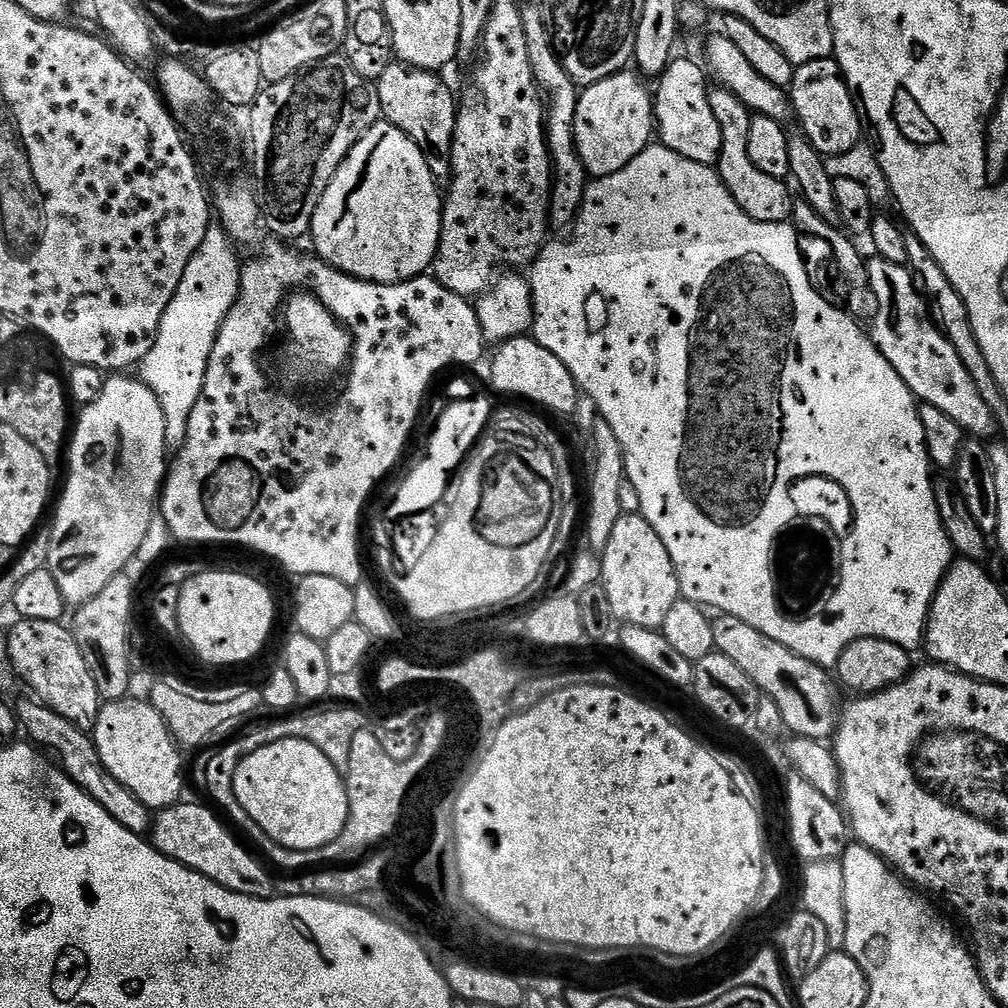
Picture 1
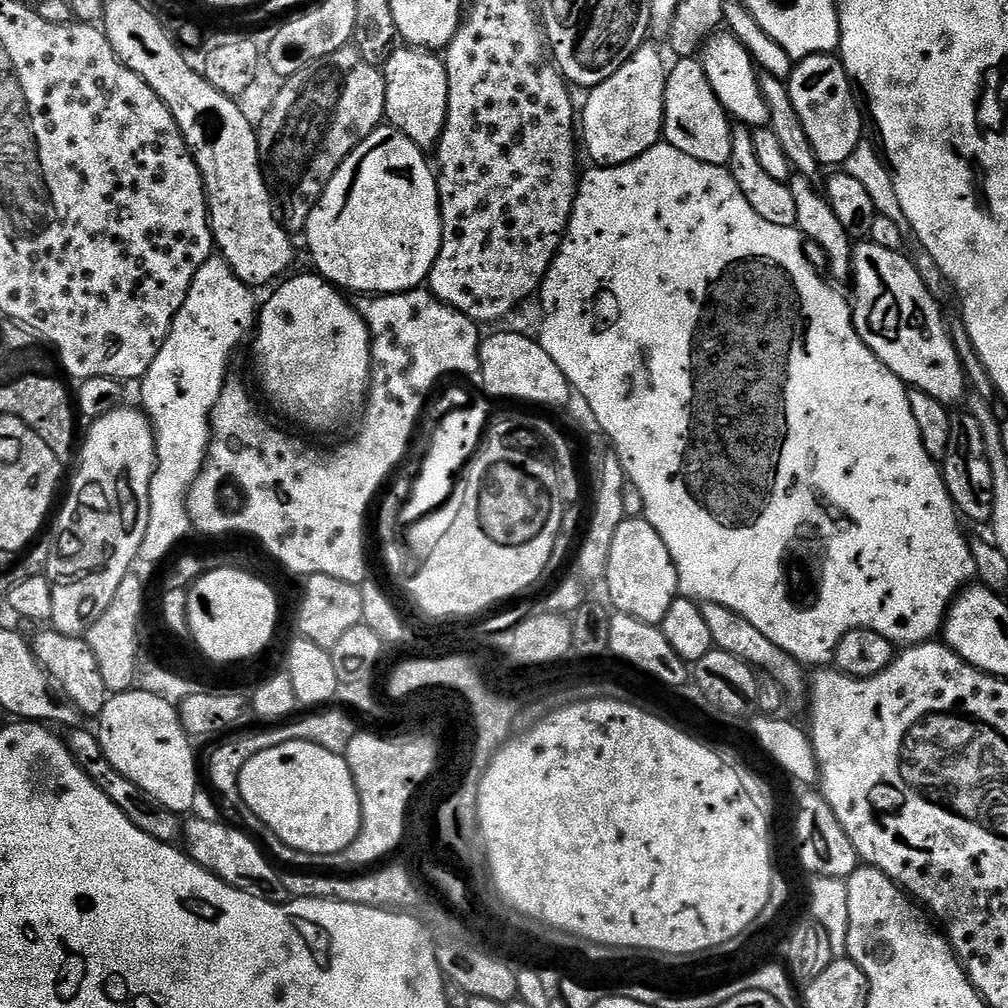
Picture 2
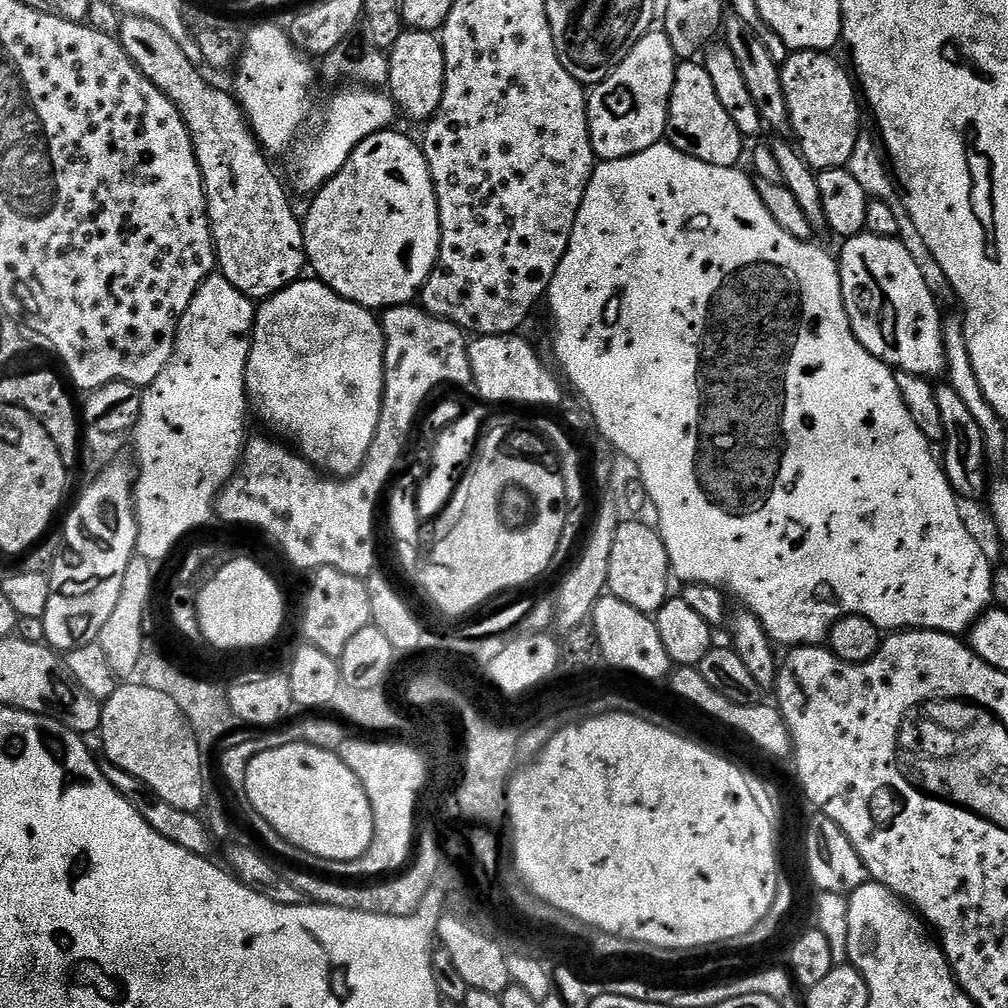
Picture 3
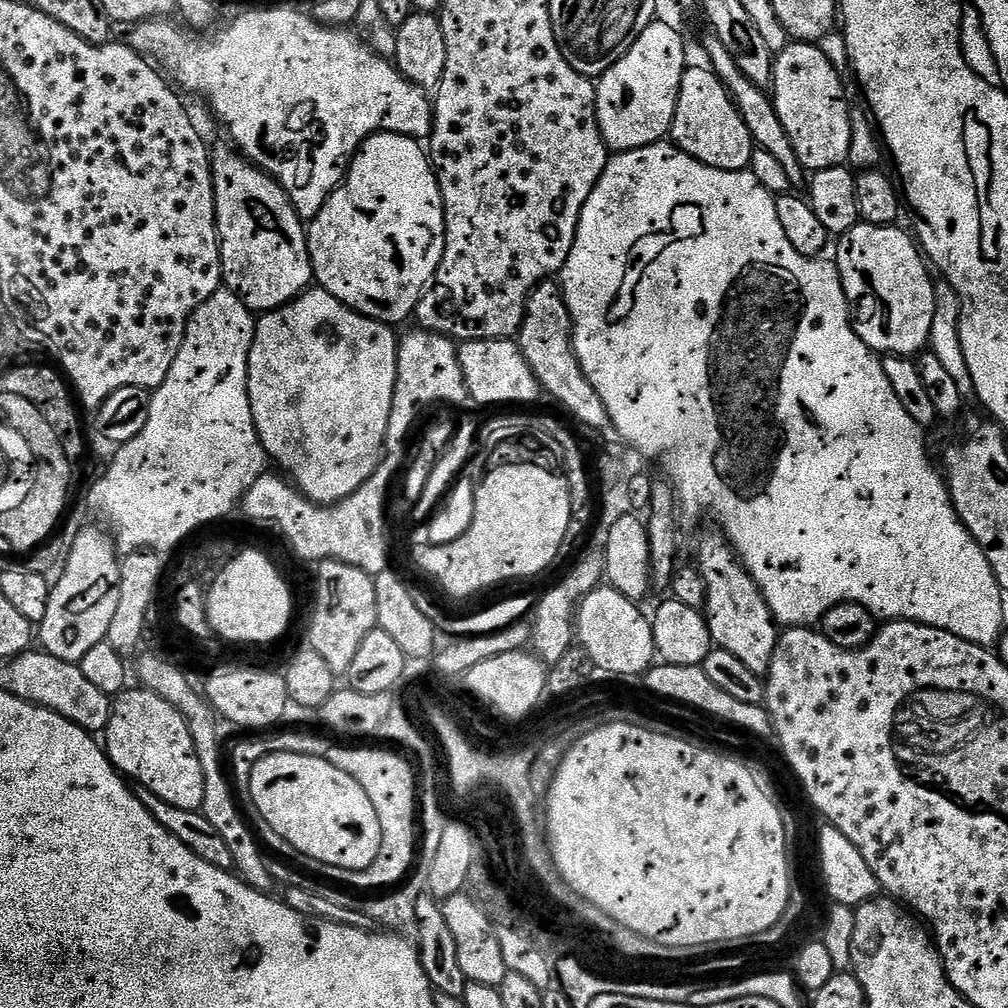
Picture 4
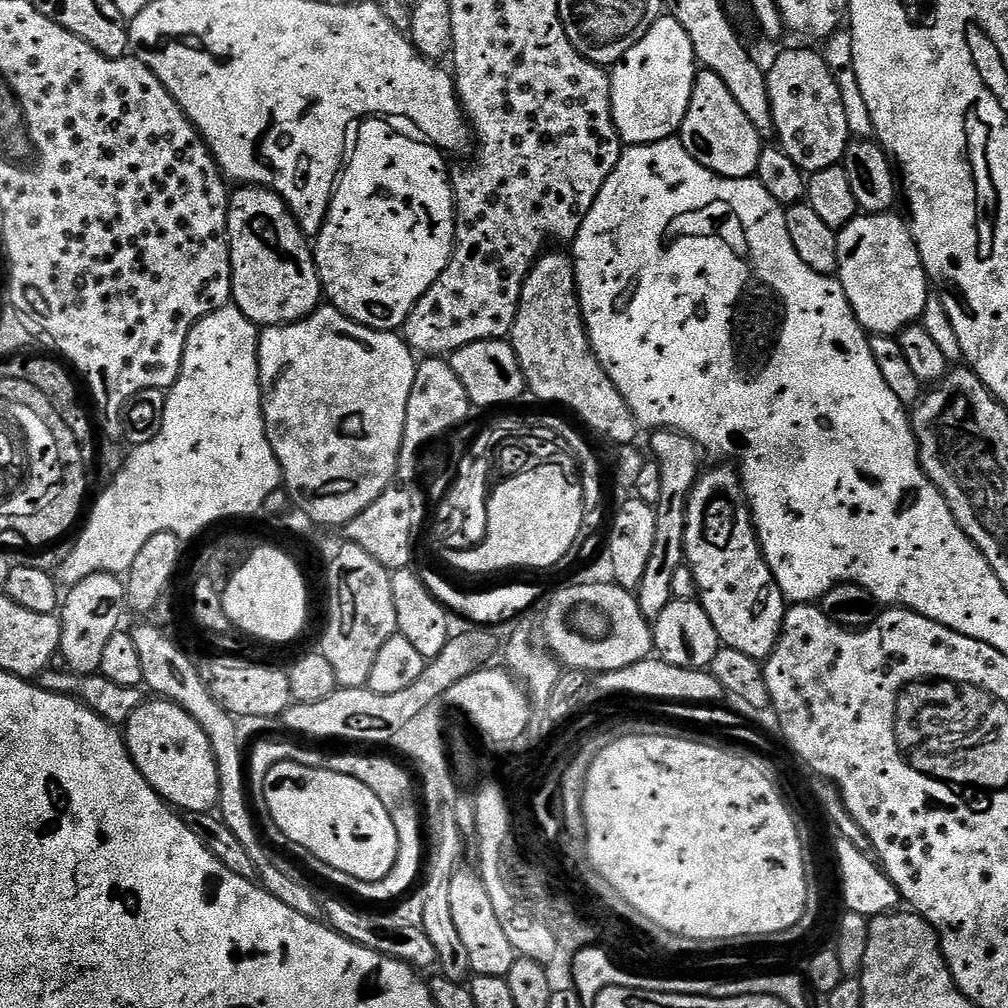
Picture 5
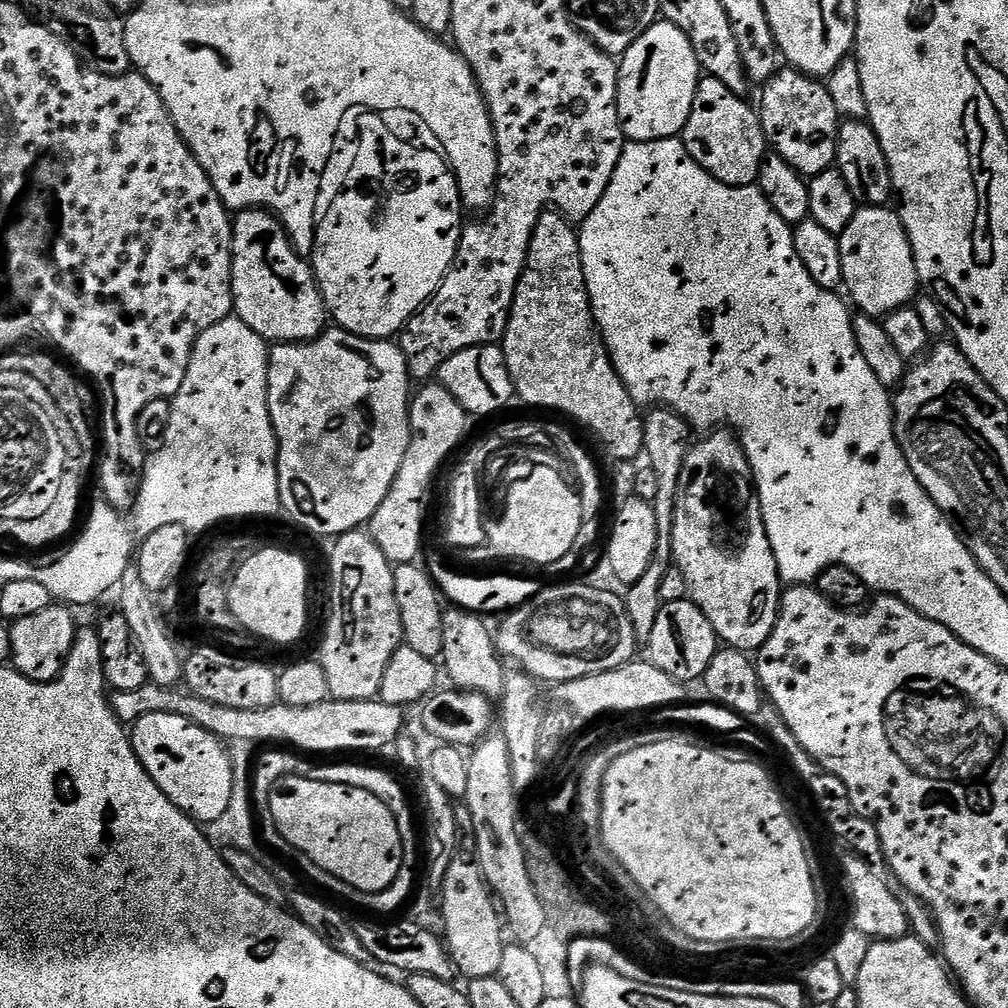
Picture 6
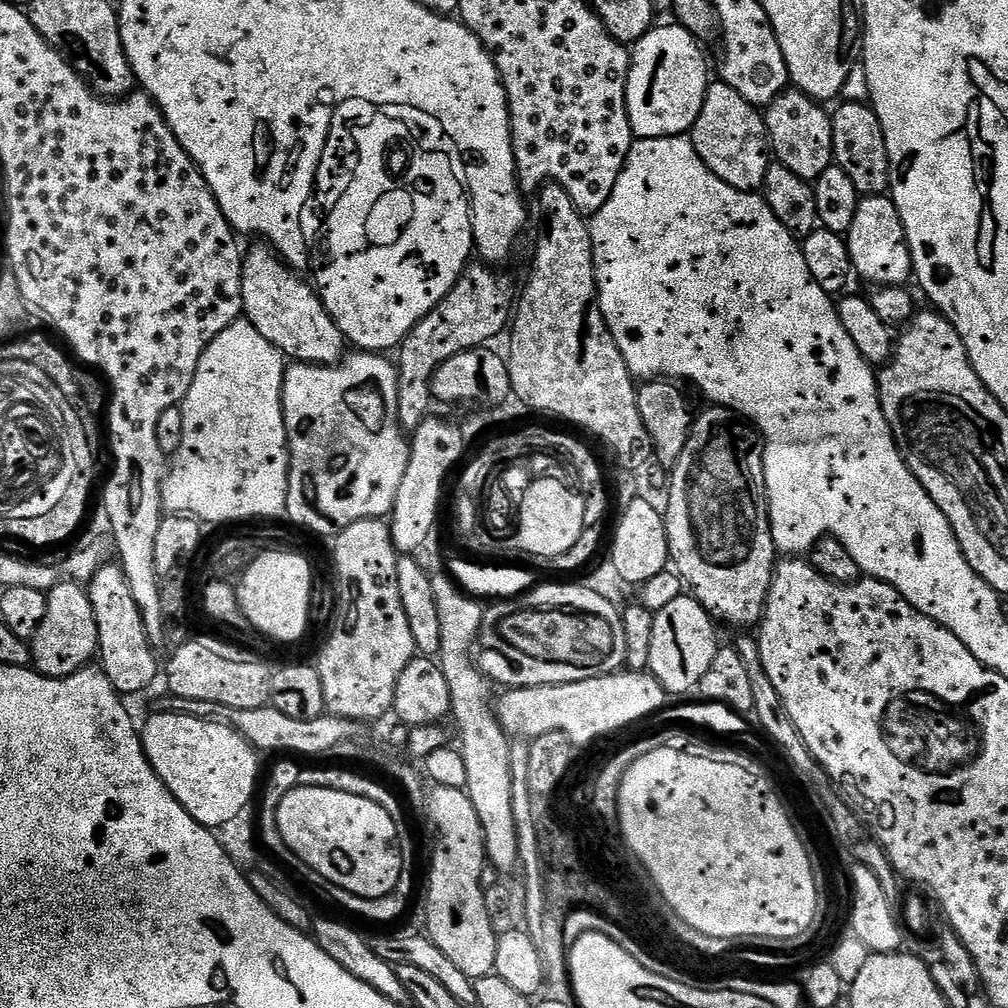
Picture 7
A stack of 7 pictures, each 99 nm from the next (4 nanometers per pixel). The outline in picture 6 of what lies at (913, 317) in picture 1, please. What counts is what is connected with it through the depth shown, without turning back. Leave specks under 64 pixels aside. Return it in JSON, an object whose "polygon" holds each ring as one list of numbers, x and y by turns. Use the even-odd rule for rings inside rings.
{"polygon":[[888,206,857,207,850,226,839,233,842,250,843,287,852,295,851,303,857,304,866,316,883,318,888,313,911,305,921,287,920,275,914,262,908,231,900,220,899,211]]}

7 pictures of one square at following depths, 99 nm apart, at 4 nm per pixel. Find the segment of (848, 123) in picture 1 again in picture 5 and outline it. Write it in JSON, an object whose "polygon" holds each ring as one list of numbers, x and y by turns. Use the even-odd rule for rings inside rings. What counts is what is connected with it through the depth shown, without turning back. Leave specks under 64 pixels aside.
{"polygon":[[792,48,773,62,766,75,774,136,780,139,777,140,778,146,788,155,790,162,805,174,837,167,844,159,850,135,846,109,842,107,842,93,823,55,808,48]]}

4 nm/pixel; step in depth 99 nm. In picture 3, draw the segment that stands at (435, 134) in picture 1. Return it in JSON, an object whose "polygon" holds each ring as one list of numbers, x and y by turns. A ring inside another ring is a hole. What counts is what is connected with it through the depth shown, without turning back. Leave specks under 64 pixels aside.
{"polygon":[[401,32,398,42,388,52,387,91,397,109,412,120,427,122,440,109,442,90,446,82,446,58,444,44,436,32]]}

